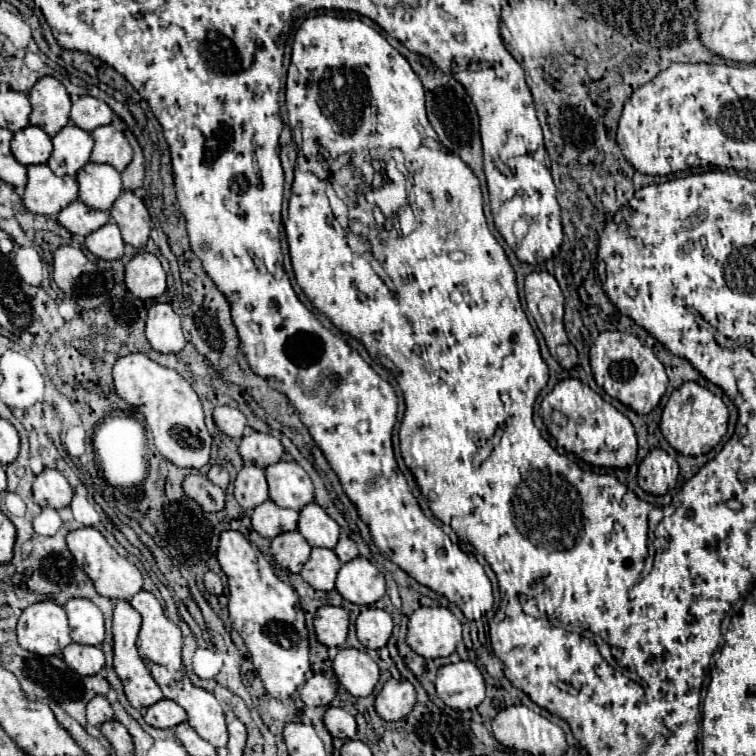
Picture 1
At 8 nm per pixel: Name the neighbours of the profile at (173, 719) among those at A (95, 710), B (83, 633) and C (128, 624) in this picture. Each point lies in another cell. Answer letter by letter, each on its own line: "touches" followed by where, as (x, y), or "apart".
A: apart
B: apart
C: touches (153, 703)

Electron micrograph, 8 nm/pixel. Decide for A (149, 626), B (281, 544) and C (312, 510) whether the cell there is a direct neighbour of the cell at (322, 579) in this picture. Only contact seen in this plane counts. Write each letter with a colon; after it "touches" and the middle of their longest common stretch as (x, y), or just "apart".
A: apart
B: touches (306, 561)
C: touches (323, 547)

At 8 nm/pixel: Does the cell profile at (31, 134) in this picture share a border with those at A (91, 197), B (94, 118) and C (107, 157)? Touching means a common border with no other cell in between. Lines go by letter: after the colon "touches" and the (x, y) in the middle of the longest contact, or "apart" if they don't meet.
A: apart
B: apart
C: apart

